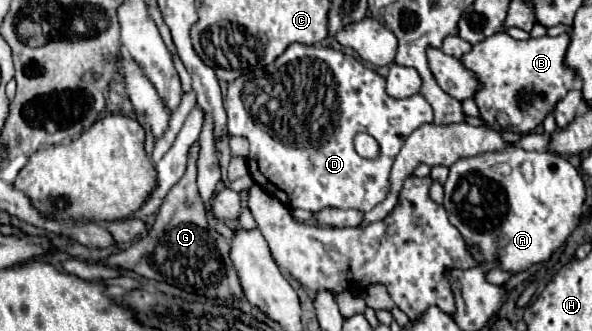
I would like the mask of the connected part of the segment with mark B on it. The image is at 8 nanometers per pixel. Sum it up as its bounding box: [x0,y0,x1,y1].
[461,32,575,132]

